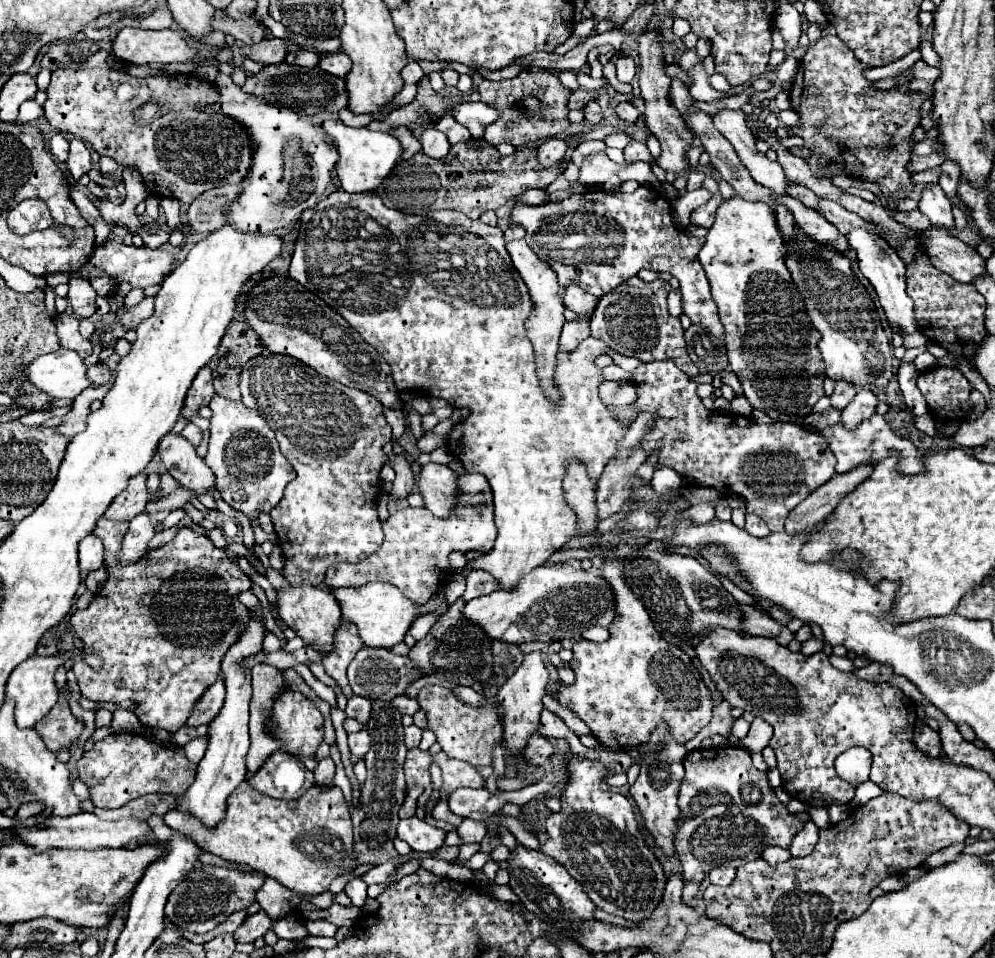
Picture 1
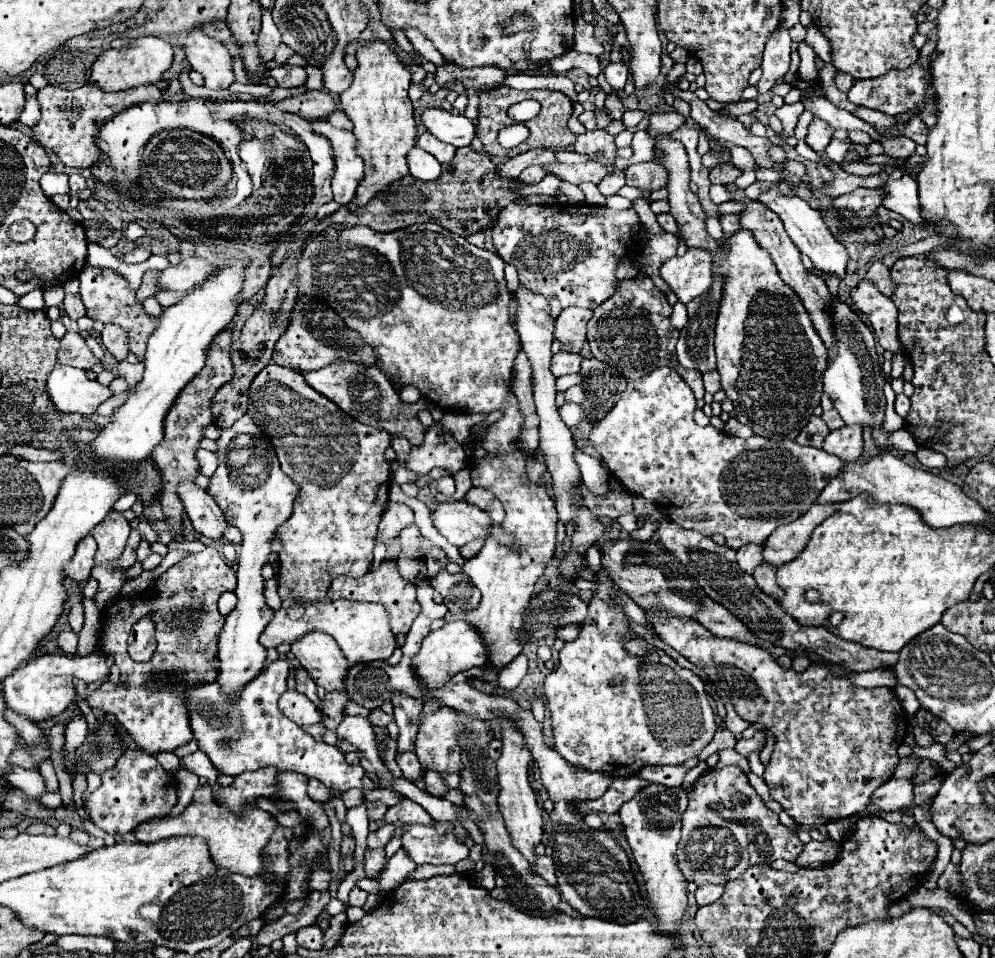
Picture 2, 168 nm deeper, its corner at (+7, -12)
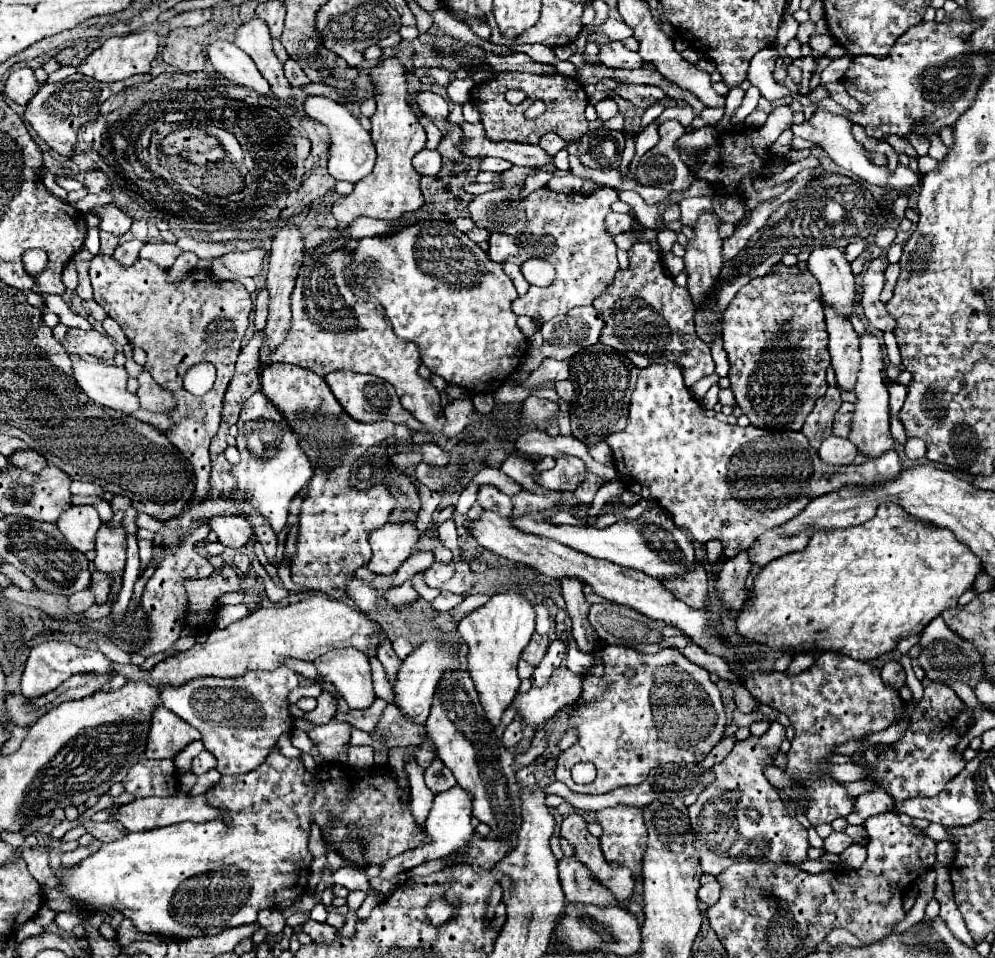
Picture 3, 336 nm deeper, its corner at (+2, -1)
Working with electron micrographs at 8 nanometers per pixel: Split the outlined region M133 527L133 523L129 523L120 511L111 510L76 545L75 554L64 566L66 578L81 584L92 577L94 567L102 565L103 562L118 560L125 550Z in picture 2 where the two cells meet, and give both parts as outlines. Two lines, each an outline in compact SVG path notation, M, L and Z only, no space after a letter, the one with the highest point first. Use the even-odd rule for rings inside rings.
M111 510L109 514L91 530L98 549L94 558L94 567L103 562L118 560L128 541L130 531L134 527L120 511Z
M91 534L83 537L82 541L76 545L75 554L71 556L71 561L64 566L66 578L80 584L89 580L92 577L97 549L95 538Z

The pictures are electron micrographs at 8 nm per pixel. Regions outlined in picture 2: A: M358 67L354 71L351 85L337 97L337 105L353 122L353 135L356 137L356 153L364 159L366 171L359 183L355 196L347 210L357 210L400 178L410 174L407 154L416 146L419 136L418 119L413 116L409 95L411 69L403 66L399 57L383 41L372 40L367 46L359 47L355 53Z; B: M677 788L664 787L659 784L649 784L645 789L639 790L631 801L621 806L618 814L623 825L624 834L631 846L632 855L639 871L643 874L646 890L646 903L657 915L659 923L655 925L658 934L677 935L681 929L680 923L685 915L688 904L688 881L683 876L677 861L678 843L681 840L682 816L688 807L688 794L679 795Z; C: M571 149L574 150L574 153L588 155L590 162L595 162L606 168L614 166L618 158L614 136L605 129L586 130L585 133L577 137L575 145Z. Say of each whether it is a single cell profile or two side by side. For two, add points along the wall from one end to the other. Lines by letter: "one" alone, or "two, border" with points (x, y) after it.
A: one
B: one
C: one

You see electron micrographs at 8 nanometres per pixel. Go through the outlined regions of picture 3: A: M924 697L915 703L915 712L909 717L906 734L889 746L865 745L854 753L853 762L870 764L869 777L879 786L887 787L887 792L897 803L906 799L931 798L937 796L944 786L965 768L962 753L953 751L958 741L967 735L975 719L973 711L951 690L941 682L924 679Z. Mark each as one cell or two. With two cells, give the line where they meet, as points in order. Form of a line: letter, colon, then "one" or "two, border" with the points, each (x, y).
A: one

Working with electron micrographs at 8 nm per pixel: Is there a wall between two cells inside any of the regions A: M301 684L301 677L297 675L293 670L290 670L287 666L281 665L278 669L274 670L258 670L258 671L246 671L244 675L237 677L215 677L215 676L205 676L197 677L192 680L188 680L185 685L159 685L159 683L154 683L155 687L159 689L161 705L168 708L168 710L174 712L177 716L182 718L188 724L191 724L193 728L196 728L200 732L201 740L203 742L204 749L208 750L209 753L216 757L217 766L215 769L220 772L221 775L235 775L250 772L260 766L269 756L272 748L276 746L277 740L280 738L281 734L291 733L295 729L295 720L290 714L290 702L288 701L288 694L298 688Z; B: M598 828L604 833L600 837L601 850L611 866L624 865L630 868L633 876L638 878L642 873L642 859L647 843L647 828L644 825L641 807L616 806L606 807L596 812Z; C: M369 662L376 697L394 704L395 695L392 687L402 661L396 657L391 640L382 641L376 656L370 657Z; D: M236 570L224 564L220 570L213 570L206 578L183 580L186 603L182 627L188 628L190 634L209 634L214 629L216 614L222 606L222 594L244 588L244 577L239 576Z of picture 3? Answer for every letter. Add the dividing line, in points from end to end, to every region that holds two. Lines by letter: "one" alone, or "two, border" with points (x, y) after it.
A: one
B: one
C: two, border (376, 656), (383, 667), (387, 681), (392, 686)
D: one

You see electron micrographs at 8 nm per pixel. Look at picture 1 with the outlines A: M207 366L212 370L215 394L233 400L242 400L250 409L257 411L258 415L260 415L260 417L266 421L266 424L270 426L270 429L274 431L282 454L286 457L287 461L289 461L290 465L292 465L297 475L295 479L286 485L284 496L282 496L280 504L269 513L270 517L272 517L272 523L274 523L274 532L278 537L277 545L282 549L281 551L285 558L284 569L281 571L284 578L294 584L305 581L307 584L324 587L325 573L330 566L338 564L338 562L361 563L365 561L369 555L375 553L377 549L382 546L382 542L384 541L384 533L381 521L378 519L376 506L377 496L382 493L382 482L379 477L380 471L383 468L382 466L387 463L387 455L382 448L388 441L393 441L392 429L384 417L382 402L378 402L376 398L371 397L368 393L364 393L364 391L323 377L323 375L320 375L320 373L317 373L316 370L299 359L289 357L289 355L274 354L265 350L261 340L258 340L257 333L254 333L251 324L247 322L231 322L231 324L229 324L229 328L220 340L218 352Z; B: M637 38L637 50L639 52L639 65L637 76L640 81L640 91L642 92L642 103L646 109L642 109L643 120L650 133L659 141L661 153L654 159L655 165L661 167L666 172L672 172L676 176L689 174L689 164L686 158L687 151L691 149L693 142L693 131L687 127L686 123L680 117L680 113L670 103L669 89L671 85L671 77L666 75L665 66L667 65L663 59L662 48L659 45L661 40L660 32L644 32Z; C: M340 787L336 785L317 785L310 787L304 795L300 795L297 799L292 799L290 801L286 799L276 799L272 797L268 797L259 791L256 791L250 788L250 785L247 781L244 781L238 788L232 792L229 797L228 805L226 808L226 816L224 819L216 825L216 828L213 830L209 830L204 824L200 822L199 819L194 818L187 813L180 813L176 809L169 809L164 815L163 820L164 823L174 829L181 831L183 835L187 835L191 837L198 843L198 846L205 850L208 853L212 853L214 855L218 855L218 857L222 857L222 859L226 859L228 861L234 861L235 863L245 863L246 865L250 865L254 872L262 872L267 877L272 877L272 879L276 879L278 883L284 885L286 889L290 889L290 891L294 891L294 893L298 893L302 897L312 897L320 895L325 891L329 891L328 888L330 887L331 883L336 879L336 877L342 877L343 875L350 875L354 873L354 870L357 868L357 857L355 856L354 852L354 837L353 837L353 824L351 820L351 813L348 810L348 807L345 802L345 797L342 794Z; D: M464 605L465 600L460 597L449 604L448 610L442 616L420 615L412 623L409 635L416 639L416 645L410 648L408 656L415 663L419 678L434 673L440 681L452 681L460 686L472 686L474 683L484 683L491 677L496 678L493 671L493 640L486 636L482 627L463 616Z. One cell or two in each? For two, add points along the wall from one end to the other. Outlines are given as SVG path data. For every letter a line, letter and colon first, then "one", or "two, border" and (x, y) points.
A: two, border (263, 348), (240, 371), (238, 387), (241, 399)
B: one
C: one
D: two, border (438, 616), (428, 632), (416, 642)

